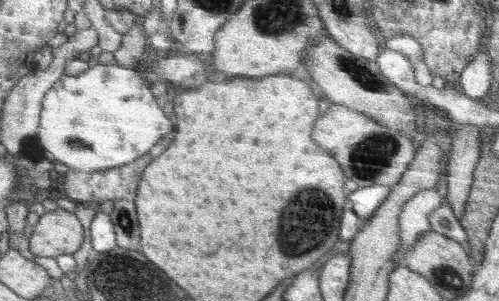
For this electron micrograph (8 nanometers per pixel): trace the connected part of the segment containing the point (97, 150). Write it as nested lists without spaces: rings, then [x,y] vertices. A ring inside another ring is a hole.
[[[111,62],[78,76],[64,74],[49,90],[41,114],[40,142],[49,157],[70,169],[98,172],[136,162],[172,130],[174,122],[160,108],[144,76],[137,69]]]

